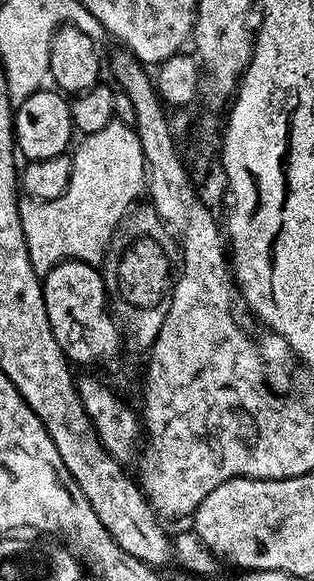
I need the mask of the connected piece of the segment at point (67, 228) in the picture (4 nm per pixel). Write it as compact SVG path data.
M112 122L98 133L79 140L71 152L72 172L62 197L50 201L19 200L22 233L30 255L30 265L43 277L67 259L100 265L108 252L110 241L124 216L146 191L146 168L140 138L135 127Z

